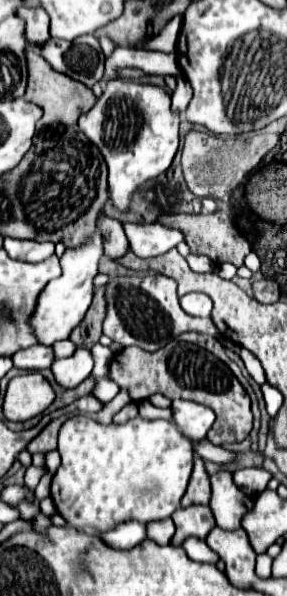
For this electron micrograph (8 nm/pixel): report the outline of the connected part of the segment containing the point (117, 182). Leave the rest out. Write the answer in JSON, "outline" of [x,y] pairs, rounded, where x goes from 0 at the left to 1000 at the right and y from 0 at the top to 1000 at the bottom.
{"outline":[[[387,133],[373,146],[359,149],[338,173],[275,196],[275,216],[303,227],[317,240],[338,243],[352,253],[373,280],[380,280],[380,317],[387,334],[415,354],[443,354],[449,334],[463,320],[505,307],[512,300],[533,300],[589,284],[617,247],[624,247],[624,196],[596,183],[596,163],[575,149],[547,143],[505,143],[477,136],[429,136],[429,133]]]}

